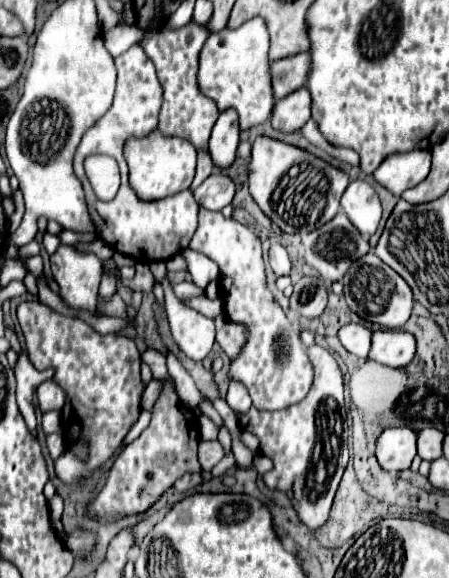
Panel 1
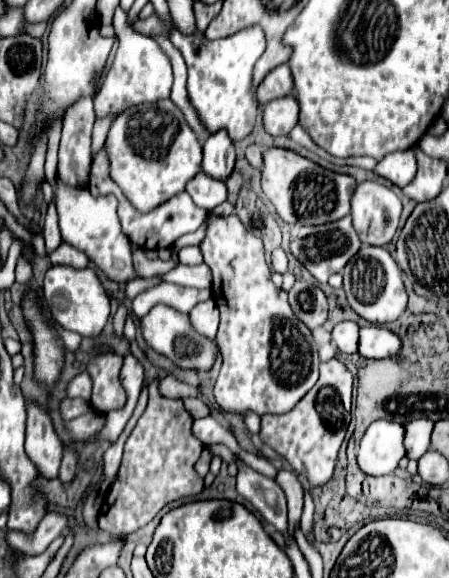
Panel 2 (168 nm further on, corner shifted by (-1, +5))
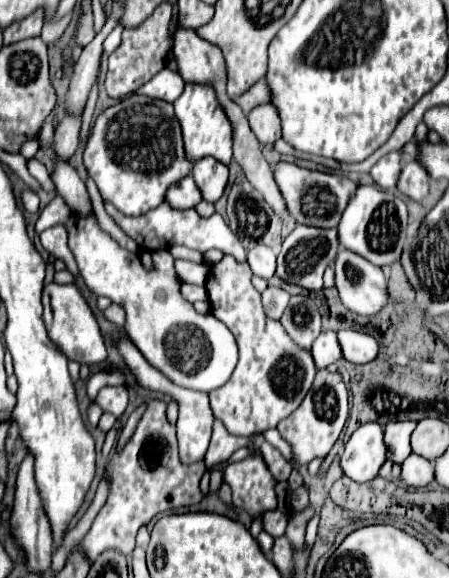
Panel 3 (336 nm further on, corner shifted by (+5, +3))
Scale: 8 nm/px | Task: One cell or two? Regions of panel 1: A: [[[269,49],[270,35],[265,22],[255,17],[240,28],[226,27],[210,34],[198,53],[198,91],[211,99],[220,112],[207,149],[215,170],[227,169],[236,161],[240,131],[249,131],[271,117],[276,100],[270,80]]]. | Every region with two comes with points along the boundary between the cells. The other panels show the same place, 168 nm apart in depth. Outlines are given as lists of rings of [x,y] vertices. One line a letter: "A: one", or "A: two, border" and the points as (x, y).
A: two, border (220, 112), (231, 109), (237, 116), (237, 126), (240, 130)

